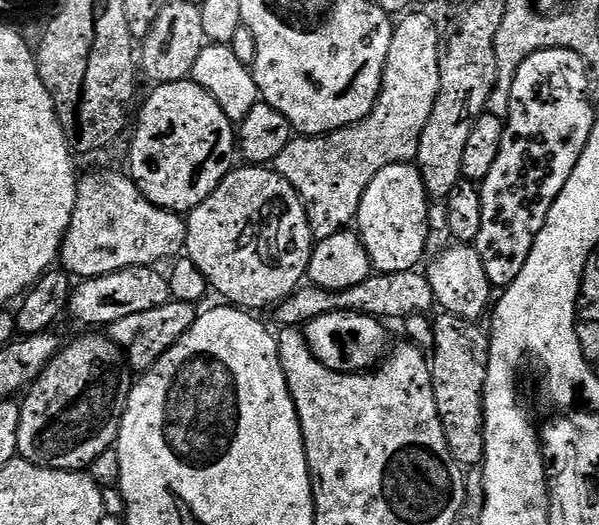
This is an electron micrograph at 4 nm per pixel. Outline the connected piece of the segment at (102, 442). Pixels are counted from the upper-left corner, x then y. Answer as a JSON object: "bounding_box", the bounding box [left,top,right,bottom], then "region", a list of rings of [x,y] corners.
{"bounding_box":[18,333,133,471],"region":[[[88,333],[88,337],[79,337],[68,345],[66,342],[26,390],[19,428],[18,456],[22,460],[46,469],[83,471],[118,439],[133,370],[110,336]]]}

